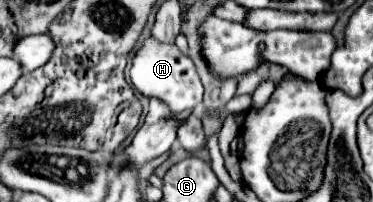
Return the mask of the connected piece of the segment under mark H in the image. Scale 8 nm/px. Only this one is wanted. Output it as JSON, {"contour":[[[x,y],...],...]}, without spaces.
{"contour":[[[152,37],[146,39],[142,49],[136,53],[132,61],[132,69],[130,69],[130,79],[132,79],[132,85],[142,95],[162,99],[172,109],[172,113],[194,109],[204,95],[204,87],[202,87],[202,81],[196,73],[192,59],[182,55],[176,45],[160,45]]]}

